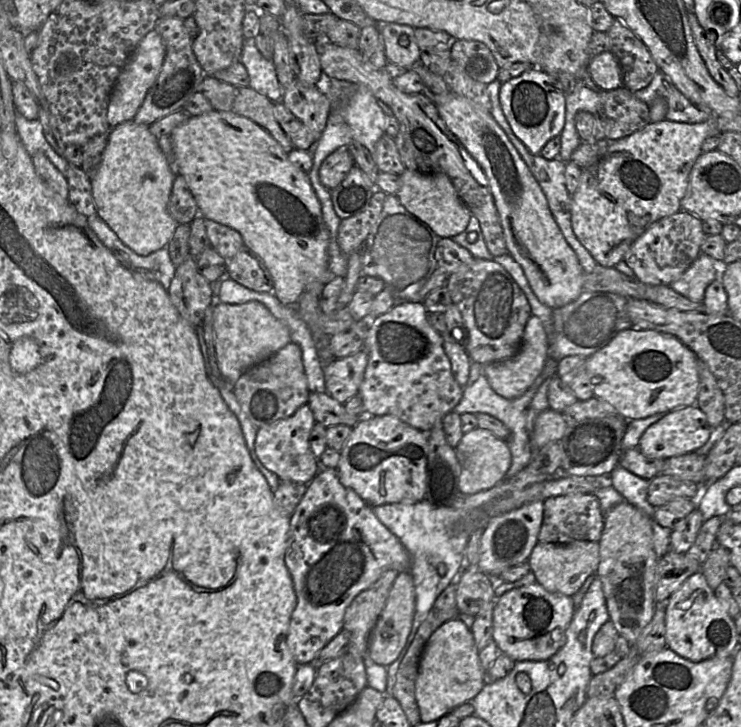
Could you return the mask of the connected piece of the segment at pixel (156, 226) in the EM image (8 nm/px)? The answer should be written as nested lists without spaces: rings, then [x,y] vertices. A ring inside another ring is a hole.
[[[123,122],[110,130],[100,164],[90,179],[97,214],[138,255],[167,247],[179,225],[168,211],[175,177],[149,125]]]

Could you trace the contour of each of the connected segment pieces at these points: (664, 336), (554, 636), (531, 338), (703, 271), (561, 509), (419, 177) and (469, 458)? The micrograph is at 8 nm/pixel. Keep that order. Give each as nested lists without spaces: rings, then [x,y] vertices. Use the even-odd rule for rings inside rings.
[[[629,328],[616,333],[606,345],[586,358],[586,369],[595,397],[611,404],[623,419],[630,421],[695,405],[699,389],[698,358],[675,336],[656,330]]]
[[[537,582],[514,588],[494,602],[491,639],[499,652],[514,662],[546,660],[565,644],[565,632],[573,613],[574,606],[570,596],[548,592]]]
[[[531,315],[525,325],[523,340],[518,353],[507,360],[483,365],[483,375],[490,387],[506,399],[514,399],[526,392],[542,372],[549,358],[549,343],[547,332],[541,321]]]
[[[701,252],[681,277],[669,287],[691,301],[703,303],[706,288],[716,278],[720,278],[718,263]]]
[[[594,493],[558,495],[543,501],[543,518],[538,533],[539,542],[568,544],[574,541],[599,541],[604,526],[604,513]]]
[[[405,169],[399,177],[400,188],[395,195],[400,203],[426,223],[440,238],[452,238],[466,229],[472,214],[458,196],[452,181],[446,174],[423,174]]]
[[[475,428],[463,433],[455,452],[460,467],[458,489],[462,495],[493,487],[505,478],[511,464],[511,453],[506,441],[500,440],[487,429]]]

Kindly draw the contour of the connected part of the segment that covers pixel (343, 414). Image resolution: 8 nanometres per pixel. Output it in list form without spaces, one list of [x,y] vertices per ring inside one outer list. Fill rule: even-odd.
[[[310,392],[307,404],[310,406],[315,421],[324,427],[344,424],[349,427],[355,426],[360,418],[349,414],[344,404],[332,398],[328,393]]]

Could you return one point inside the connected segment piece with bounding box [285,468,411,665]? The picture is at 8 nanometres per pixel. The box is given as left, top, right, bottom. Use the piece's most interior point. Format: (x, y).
(336, 548)

